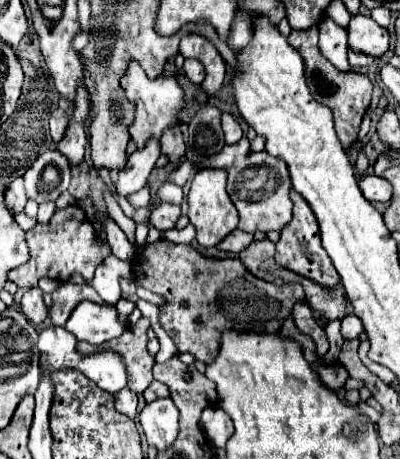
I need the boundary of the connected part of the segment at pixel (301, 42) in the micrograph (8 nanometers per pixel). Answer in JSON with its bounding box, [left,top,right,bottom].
[288,27,372,151]

